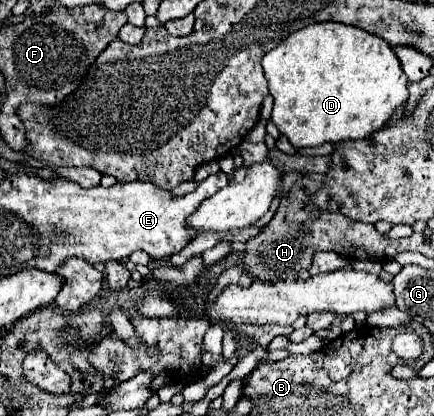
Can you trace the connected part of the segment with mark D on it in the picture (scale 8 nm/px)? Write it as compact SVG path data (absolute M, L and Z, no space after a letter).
M326 21L294 31L262 57L262 67L274 97L272 121L296 149L364 139L384 127L396 107L408 101L408 77L392 47L344 23Z

